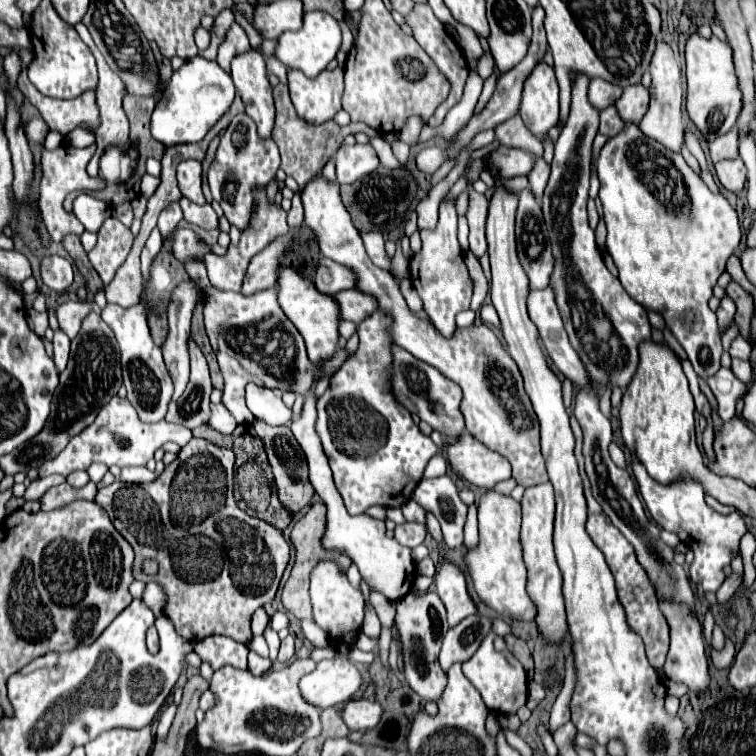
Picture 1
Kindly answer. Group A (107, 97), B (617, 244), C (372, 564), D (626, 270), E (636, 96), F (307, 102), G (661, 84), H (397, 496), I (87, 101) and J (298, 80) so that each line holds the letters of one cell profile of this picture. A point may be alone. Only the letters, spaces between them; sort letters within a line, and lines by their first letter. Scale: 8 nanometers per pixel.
A
B D
C
E
F J
G
H
I

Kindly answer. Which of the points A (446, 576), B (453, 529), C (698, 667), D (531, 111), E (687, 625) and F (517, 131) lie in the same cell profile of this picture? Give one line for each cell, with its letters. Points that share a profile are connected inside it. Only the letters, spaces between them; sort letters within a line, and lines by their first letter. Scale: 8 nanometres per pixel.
A
B
C E
D
F

